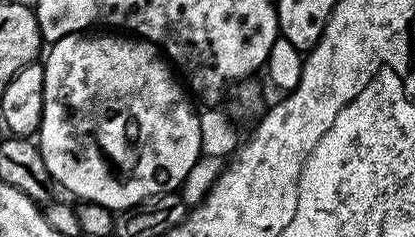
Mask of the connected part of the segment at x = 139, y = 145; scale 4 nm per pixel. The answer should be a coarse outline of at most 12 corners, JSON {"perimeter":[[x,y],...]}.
{"perimeter":[[65,35],[52,182],[112,211],[174,193],[199,113],[158,45]]}

